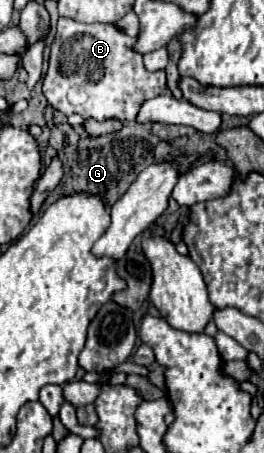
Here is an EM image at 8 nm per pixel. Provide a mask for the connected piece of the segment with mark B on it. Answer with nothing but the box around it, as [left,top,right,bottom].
[42,20,166,122]

